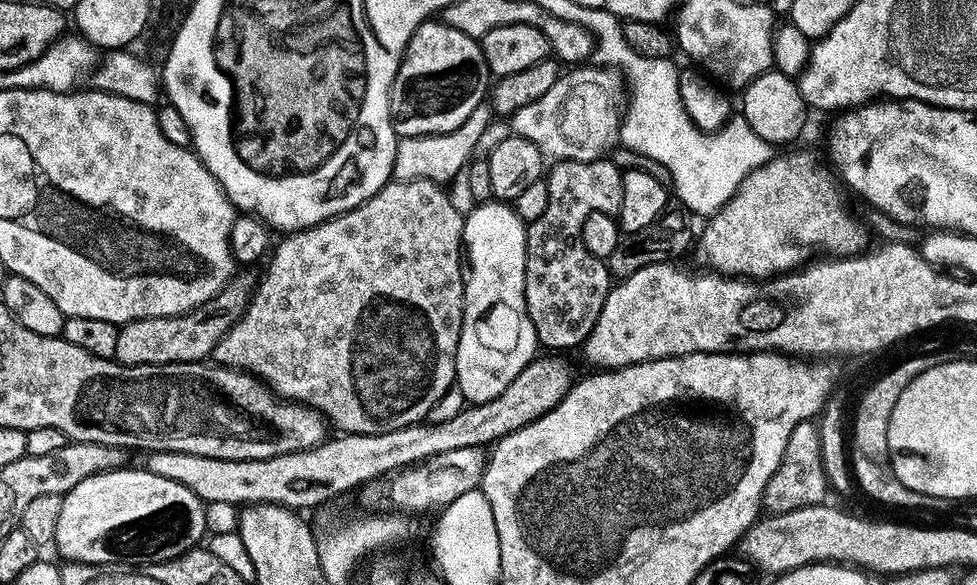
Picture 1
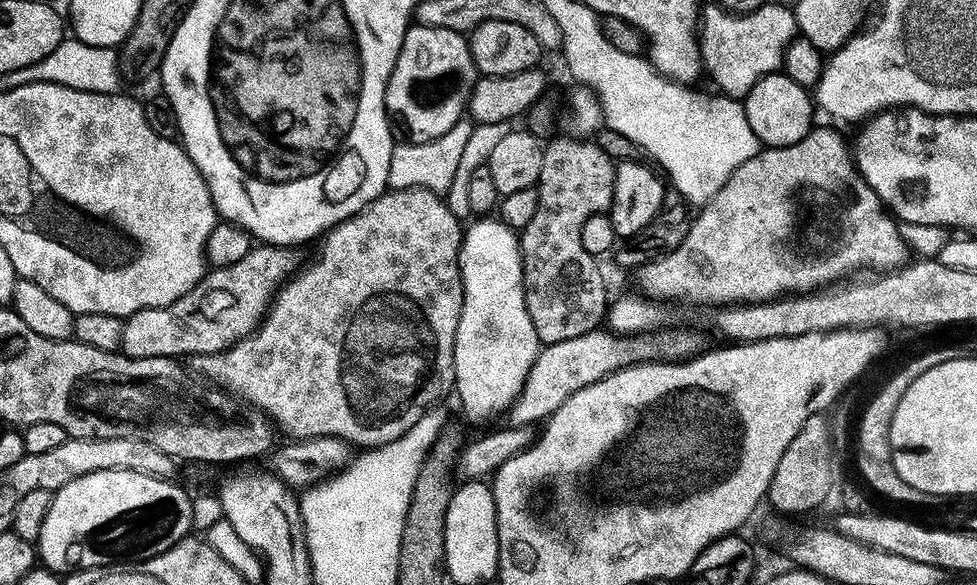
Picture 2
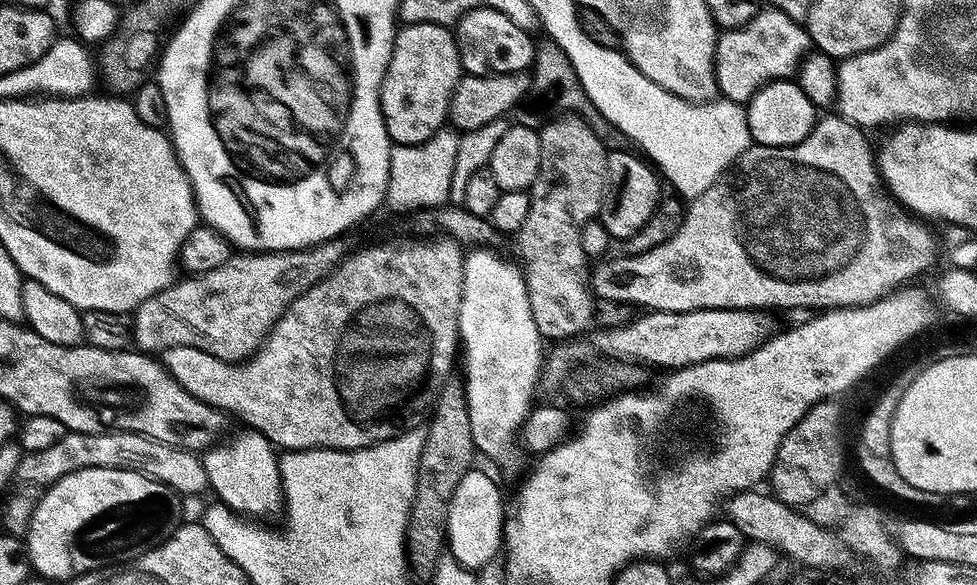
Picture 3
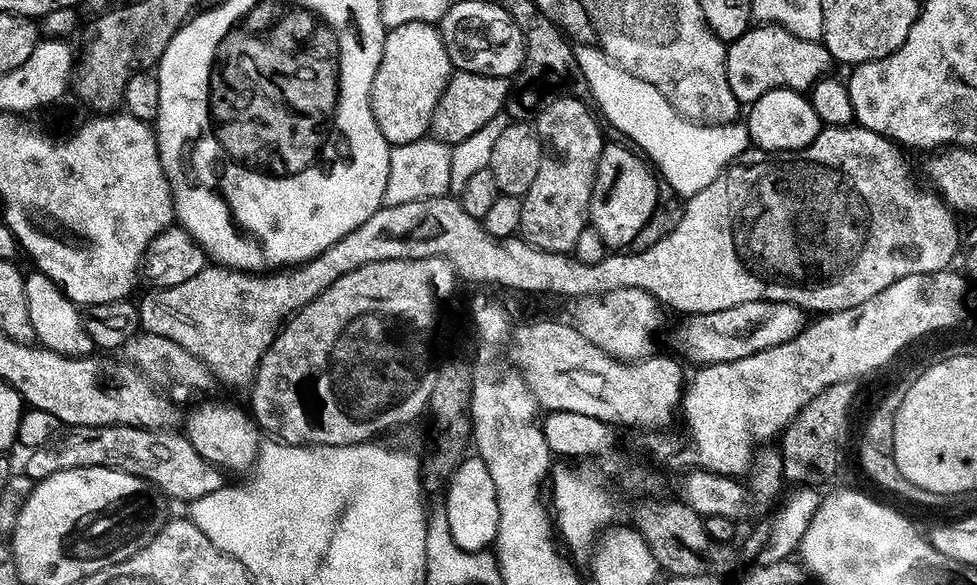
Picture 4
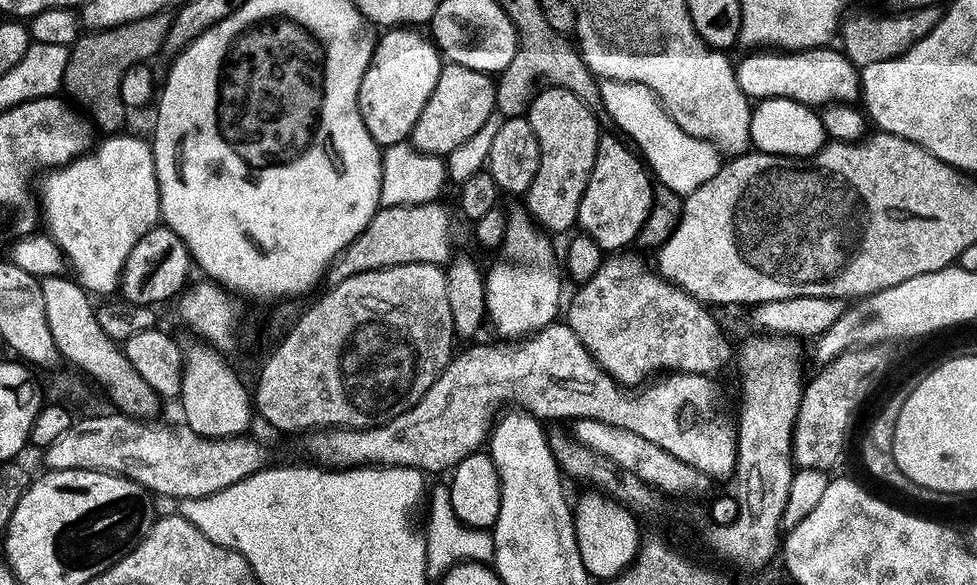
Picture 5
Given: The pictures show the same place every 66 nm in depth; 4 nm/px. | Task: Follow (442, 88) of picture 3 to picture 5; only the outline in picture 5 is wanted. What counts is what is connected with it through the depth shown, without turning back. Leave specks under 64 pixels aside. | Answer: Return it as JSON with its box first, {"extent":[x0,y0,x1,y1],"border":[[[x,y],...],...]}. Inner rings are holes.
{"extent":[360,26,440,146],"border":[[[392,26],[381,31],[370,66],[360,83],[360,113],[366,130],[370,130],[372,139],[381,146],[403,144],[411,137],[440,77],[440,49],[418,31],[412,26]]]}

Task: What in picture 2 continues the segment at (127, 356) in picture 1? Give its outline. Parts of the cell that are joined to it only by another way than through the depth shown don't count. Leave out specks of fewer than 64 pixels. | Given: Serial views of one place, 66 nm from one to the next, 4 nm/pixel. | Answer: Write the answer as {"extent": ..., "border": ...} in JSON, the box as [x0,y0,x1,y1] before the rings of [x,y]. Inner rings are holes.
{"extent":[119,243,302,358],"border":[[[257,243],[246,254],[246,258],[234,262],[234,266],[212,268],[203,279],[182,298],[170,302],[165,308],[147,308],[138,310],[133,316],[124,320],[122,342],[119,351],[125,356],[134,358],[158,358],[171,356],[173,358],[191,358],[205,356],[211,352],[227,352],[229,346],[237,344],[251,332],[256,331],[261,320],[268,315],[268,309],[277,293],[284,287],[285,280],[289,279],[301,267],[302,259],[295,247],[282,244]]]}

